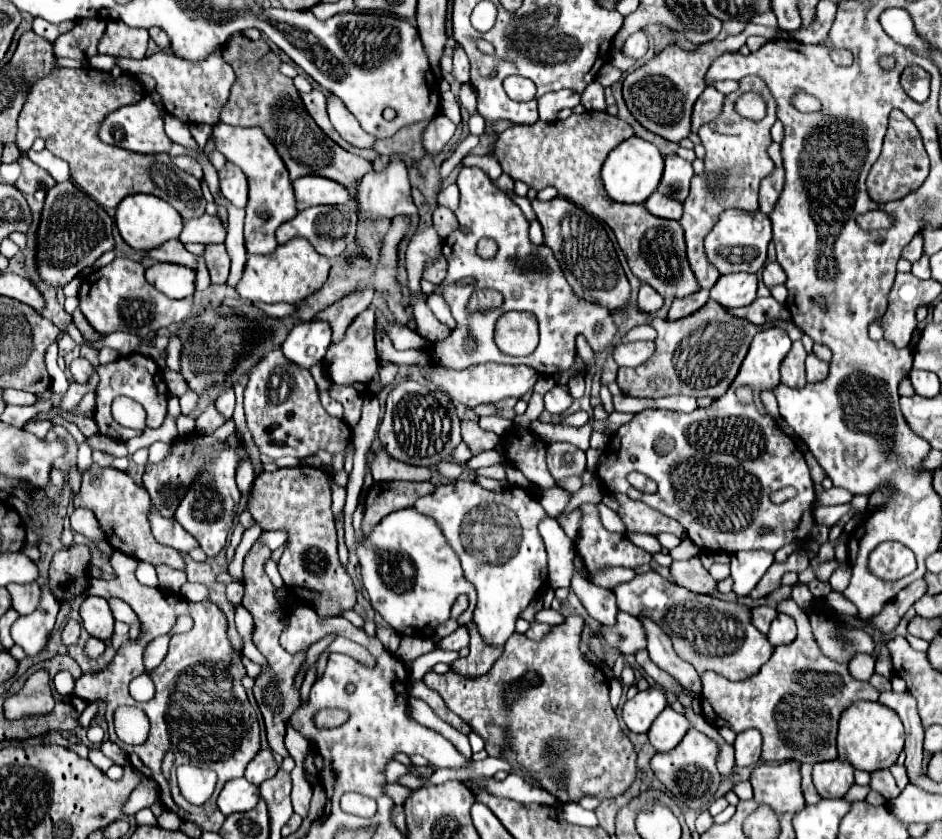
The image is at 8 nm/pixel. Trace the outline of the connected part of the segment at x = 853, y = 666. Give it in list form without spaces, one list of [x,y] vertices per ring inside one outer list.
[[[855,653],[853,659],[849,661],[849,669],[853,675],[857,675],[861,679],[869,679],[875,671],[875,661],[871,661],[869,655],[865,655],[865,653]]]

